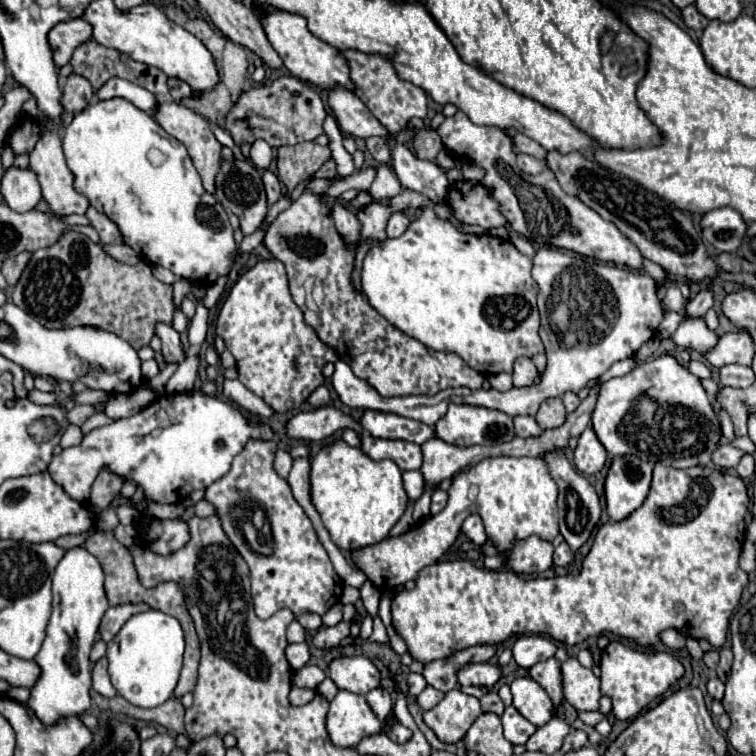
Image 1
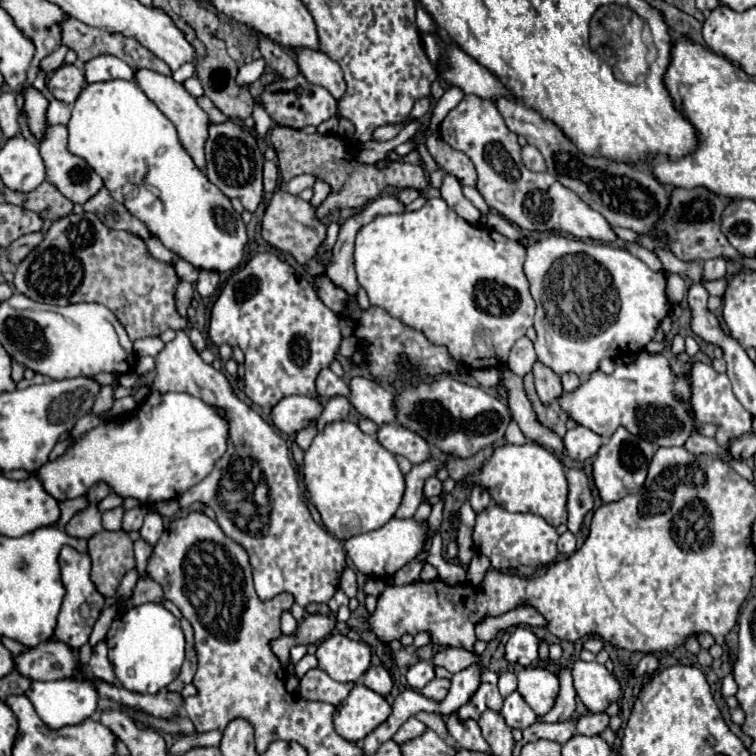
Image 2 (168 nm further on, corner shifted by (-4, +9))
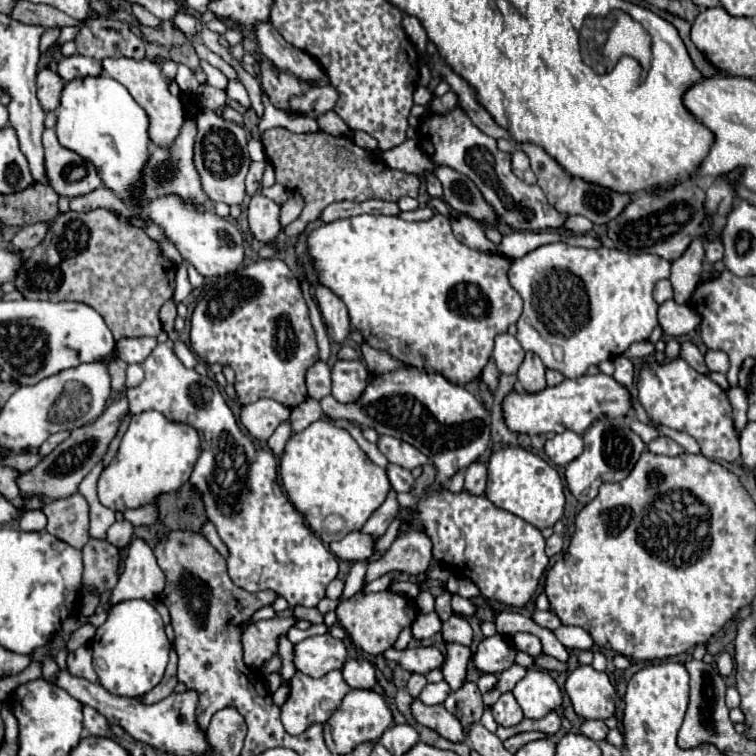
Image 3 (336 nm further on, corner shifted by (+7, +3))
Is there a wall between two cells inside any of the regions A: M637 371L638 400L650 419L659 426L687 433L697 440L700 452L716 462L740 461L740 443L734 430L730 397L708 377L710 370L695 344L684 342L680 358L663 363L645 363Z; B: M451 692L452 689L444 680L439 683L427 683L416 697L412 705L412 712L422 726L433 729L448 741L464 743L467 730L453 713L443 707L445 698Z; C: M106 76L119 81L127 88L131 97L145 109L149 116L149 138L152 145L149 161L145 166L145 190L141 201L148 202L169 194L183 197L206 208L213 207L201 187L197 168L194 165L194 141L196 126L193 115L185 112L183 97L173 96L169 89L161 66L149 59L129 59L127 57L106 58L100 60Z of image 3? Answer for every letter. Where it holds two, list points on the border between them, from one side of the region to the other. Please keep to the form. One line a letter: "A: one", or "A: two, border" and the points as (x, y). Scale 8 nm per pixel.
A: two, border (680, 358), (684, 358), (698, 372), (707, 376)
B: two, border (416, 699), (418, 698), (424, 704), (429, 705), (442, 704)
C: two, border (187, 113), (180, 131), (171, 144), (166, 147), (152, 145)

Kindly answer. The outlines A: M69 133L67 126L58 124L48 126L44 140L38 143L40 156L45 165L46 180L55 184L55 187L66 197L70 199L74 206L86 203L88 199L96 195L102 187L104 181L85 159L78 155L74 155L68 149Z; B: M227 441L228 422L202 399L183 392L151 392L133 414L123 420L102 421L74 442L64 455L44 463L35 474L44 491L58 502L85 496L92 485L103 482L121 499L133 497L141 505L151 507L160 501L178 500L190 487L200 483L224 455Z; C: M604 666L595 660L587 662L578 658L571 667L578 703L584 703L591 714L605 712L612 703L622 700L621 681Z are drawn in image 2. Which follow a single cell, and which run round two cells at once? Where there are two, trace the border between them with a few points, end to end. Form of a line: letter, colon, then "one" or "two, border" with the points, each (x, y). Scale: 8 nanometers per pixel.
A: one
B: one
C: one

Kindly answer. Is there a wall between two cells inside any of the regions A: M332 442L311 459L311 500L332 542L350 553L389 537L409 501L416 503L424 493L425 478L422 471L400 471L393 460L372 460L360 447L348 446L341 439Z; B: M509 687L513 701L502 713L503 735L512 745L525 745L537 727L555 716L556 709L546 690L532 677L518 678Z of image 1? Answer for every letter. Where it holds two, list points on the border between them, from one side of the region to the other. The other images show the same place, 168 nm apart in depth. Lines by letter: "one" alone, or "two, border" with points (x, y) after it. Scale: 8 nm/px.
A: two, border (402, 471), (403, 490), (409, 500)
B: two, border (511, 705), (524, 716), (536, 727)

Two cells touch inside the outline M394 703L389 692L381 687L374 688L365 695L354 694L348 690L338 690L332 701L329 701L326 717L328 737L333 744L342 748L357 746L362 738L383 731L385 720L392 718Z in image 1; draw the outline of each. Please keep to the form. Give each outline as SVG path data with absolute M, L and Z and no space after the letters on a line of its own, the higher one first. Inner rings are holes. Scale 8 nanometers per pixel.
M381 687L374 688L365 694L365 697L377 720L384 723L386 719L392 718L395 702L387 690Z
M338 690L332 701L329 701L326 729L333 744L352 748L362 738L383 731L383 722L377 720L365 695Z

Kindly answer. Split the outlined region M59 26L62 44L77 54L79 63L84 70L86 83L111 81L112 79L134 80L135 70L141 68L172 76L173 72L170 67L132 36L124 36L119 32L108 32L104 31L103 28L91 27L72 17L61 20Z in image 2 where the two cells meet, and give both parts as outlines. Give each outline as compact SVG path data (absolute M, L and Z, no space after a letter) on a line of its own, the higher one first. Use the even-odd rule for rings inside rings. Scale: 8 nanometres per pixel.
M66 17L66 19L61 20L59 26L62 44L75 51L80 65L97 55L107 54L117 57L117 59L122 59L132 70L144 68L162 73L162 75L172 76L173 72L170 67L168 67L162 59L156 57L152 51L149 51L147 47L142 46L142 44L136 41L132 36L124 36L119 32L108 32L104 31L103 28L91 27L72 17Z
M97 55L82 64L86 83L111 81L112 79L134 80L132 68L112 55Z

